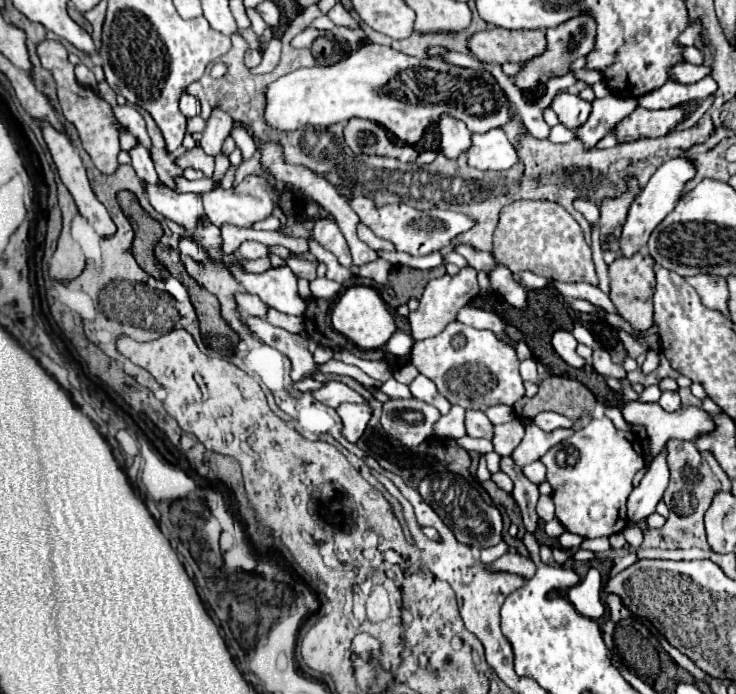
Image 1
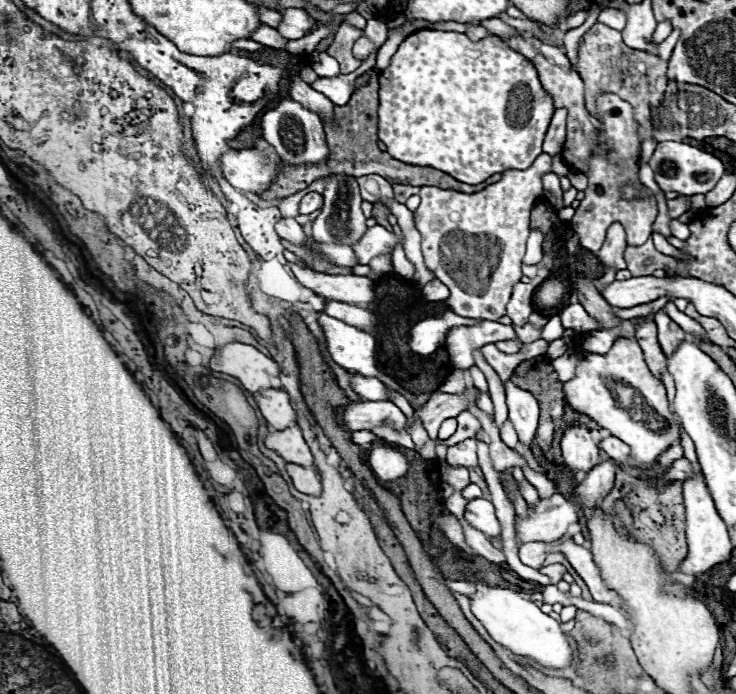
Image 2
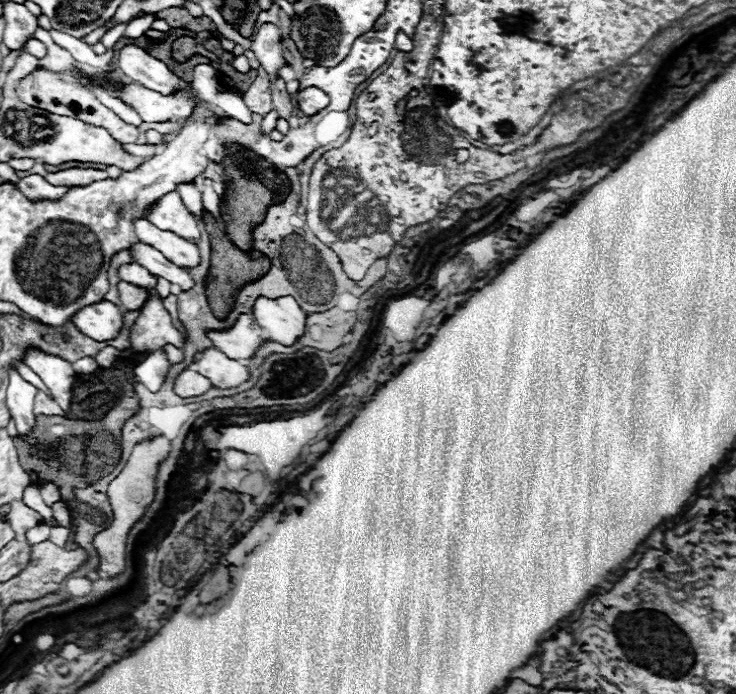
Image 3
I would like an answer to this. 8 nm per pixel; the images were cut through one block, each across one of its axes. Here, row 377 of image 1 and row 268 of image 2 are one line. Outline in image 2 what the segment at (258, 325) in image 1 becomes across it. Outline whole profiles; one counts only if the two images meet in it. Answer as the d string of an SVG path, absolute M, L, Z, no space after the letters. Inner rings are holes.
M290 262L292 272L296 278L316 294L320 294L326 300L340 300L346 304L366 306L374 300L374 282L364 276L354 274L324 274L316 272L312 268L302 268L298 264Z

